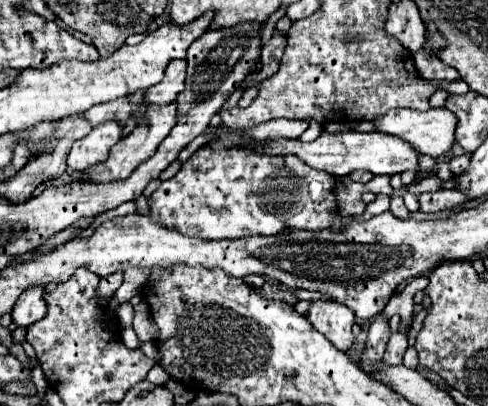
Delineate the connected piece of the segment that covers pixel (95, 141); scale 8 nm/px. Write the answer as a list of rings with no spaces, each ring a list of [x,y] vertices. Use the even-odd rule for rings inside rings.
[[[102,123],[100,127],[94,127],[86,137],[74,141],[68,155],[68,167],[76,171],[86,171],[96,163],[104,163],[112,145],[116,145],[122,135],[124,127],[118,123]]]

